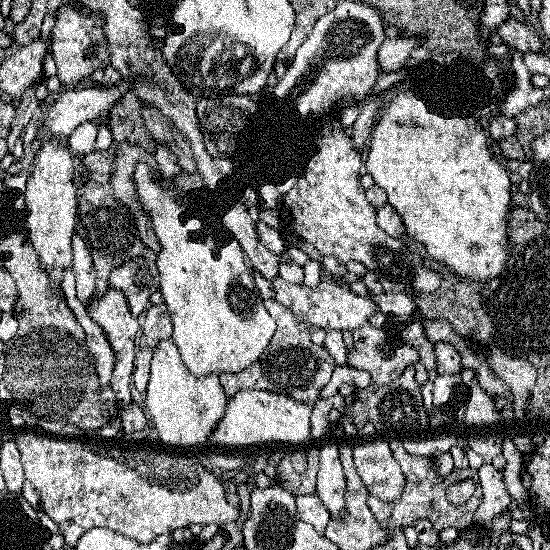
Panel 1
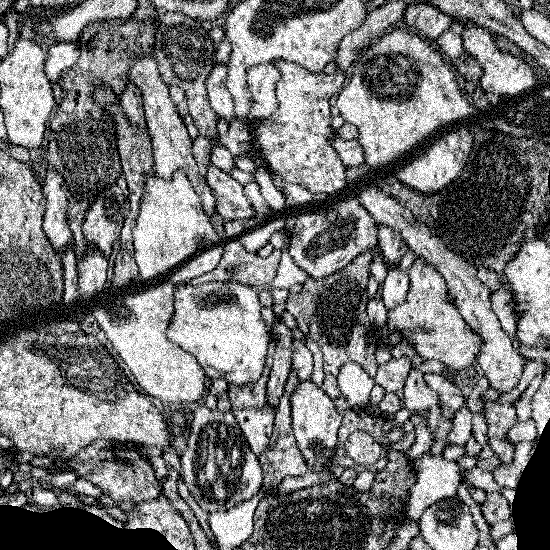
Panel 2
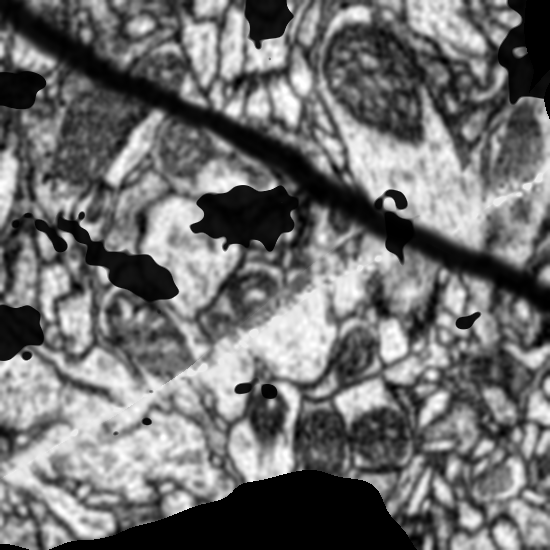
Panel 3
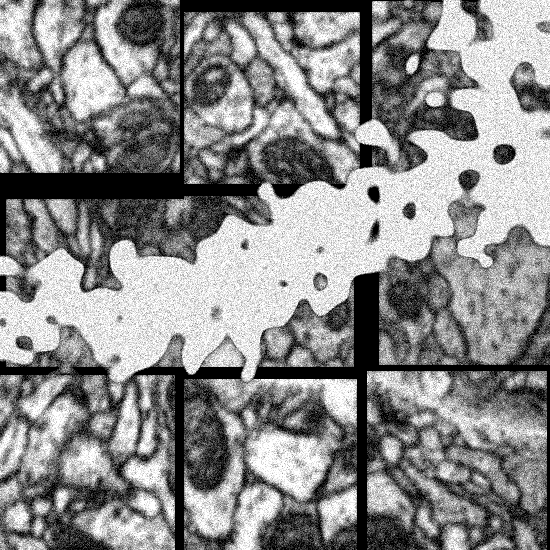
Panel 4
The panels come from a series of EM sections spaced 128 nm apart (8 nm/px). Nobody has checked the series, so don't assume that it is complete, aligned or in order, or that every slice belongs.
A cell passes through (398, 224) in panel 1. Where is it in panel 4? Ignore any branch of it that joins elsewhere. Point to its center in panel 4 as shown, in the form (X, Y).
(289, 75)

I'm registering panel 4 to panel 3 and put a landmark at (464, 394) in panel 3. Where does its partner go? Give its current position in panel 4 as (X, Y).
(481, 496)

